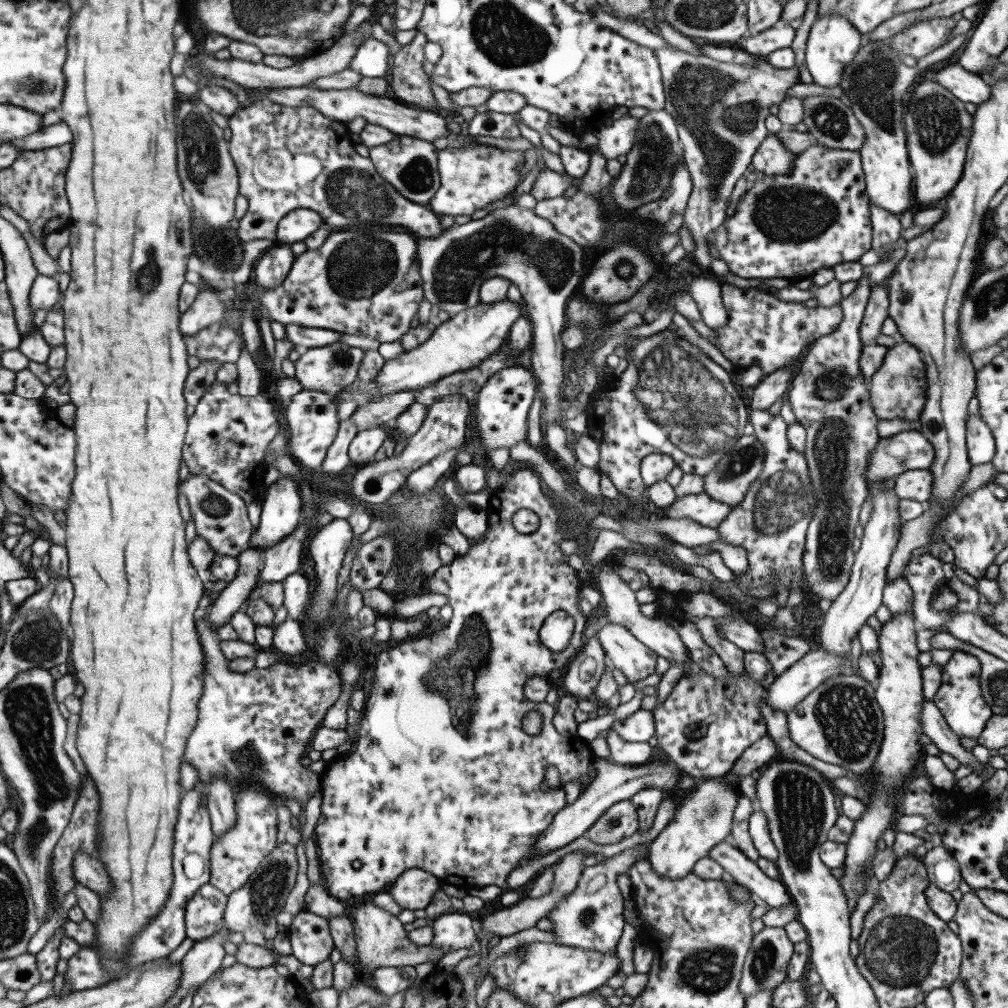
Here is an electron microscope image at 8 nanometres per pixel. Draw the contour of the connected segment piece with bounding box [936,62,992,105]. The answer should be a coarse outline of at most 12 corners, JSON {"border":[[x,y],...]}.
{"border":[[948,63],[936,82],[958,100],[982,104],[992,94],[980,75]]}

